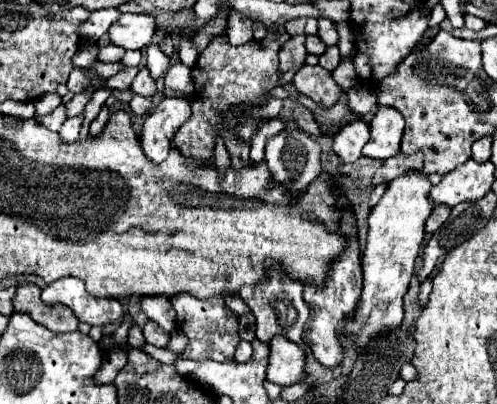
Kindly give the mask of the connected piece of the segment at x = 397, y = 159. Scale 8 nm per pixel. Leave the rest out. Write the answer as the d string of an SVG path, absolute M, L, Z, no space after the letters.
M398 154L394 158L388 158L388 162L384 162L380 166L380 170L376 170L376 174L372 178L372 186L388 184L394 178L398 178L398 176L402 176L406 172L414 172L414 170L422 170L422 158L420 158L420 154L412 154L412 156Z

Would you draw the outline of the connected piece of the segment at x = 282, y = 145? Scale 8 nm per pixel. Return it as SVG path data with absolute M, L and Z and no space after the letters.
M286 126L276 136L268 138L264 150L266 150L264 160L266 160L268 170L272 174L272 184L274 182L280 184L282 190L288 192L288 196L292 196L292 198L298 198L300 194L304 194L308 190L308 186L322 174L320 144L296 126Z

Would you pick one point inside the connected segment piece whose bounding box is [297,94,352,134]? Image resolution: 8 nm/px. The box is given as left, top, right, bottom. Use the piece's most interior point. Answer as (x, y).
(333, 116)

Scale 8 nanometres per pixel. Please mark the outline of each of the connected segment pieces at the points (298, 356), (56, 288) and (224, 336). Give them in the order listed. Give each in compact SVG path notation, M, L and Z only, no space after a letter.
M276 334L270 340L270 356L268 356L268 380L286 388L292 384L298 384L306 378L306 370L304 370L304 350L284 338L282 334Z
M60 278L48 284L42 290L44 304L62 304L74 312L80 322L88 322L90 326L110 324L114 320L124 318L122 304L114 298L94 298L86 292L84 282L76 278Z
M176 294L170 298L172 308L176 310L176 324L178 330L182 330L190 342L184 350L184 358L190 360L216 360L216 362L232 362L234 350L240 342L238 336L238 316L230 312L230 308L224 304L222 296L212 296L208 300L194 298L190 294Z

